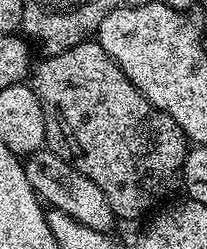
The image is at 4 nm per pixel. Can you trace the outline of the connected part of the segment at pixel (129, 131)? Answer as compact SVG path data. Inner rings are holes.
M83 41L78 47L70 47L70 51L54 53L43 60L31 70L30 85L41 101L47 148L96 183L117 218L142 216L155 201L162 200L175 185L177 188L181 184L184 155L190 148L183 131L170 115L151 105L142 91L126 79L122 67L102 51L99 41Z

